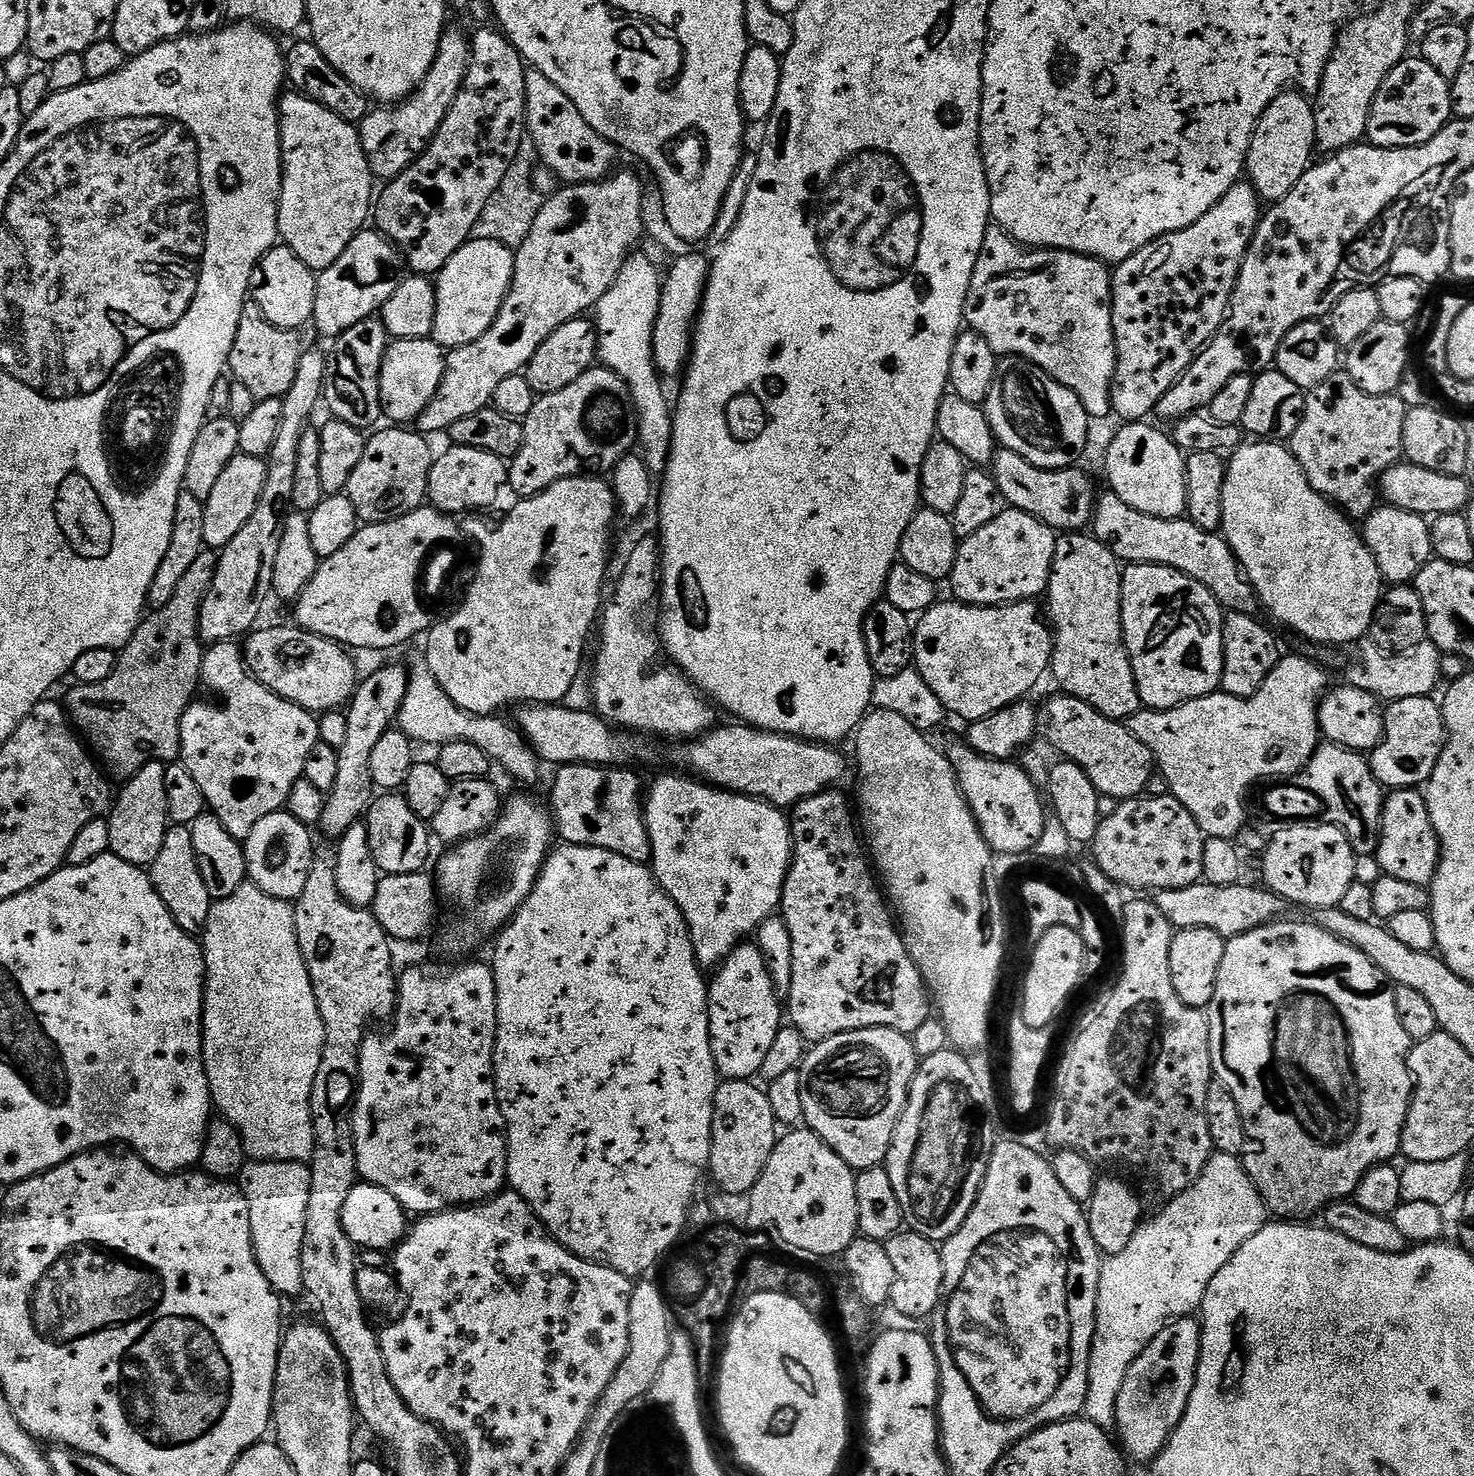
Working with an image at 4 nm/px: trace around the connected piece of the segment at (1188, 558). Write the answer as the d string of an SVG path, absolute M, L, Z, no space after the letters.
M1104 490L1097 495L1090 521L1090 532L1125 565L1170 566L1194 578L1194 582L1202 582L1202 586L1206 586L1206 590L1214 594L1221 608L1228 612L1256 616L1261 611L1260 599L1240 568L1234 550L1230 550L1230 546L1224 541L1223 535L1202 530L1192 520L1167 520L1142 514L1134 510L1134 506L1126 506L1126 502L1122 502L1116 492Z

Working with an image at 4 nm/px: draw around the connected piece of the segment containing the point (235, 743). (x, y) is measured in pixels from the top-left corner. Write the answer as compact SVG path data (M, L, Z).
M227 640L211 645L204 653L200 679L205 689L217 692L224 699L224 704L194 702L184 711L180 720L180 760L186 770L190 770L194 782L198 782L211 815L217 816L222 826L226 826L236 840L243 842L266 814L279 812L287 805L294 782L304 775L310 750L321 743L320 722L313 713L274 694L256 679L248 671L244 650L239 643Z

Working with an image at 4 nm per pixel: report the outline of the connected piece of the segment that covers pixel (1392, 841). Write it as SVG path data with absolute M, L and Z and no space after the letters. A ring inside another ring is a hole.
M1398 788L1389 791L1384 797L1382 822L1380 823L1380 845L1376 848L1375 863L1380 863L1380 872L1401 882L1414 882L1414 886L1428 888L1440 865L1440 840L1430 822L1430 810L1424 800L1423 791L1414 788Z

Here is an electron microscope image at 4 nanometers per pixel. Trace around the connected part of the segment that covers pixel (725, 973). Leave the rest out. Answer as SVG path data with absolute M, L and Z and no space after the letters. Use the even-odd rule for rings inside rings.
M755 943L739 944L715 969L708 986L708 1021L710 1022L710 1050L714 1054L717 1073L724 1080L752 1080L762 1066L774 1037L782 1027L782 1000L774 990L774 982L768 973L766 962Z

